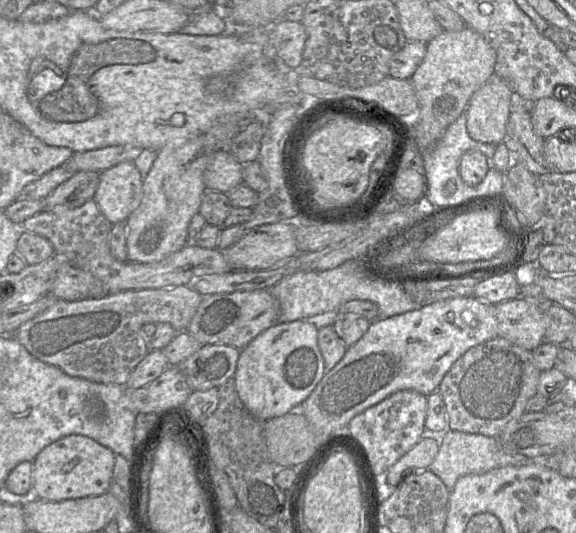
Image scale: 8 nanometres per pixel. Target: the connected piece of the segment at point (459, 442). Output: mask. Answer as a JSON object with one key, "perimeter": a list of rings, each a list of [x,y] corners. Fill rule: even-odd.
{"perimeter":[[[447,429],[429,470],[437,475],[446,488],[451,491],[456,481],[464,475],[482,474],[504,466],[522,466],[530,461],[531,459],[518,453],[504,452],[494,437]]]}

